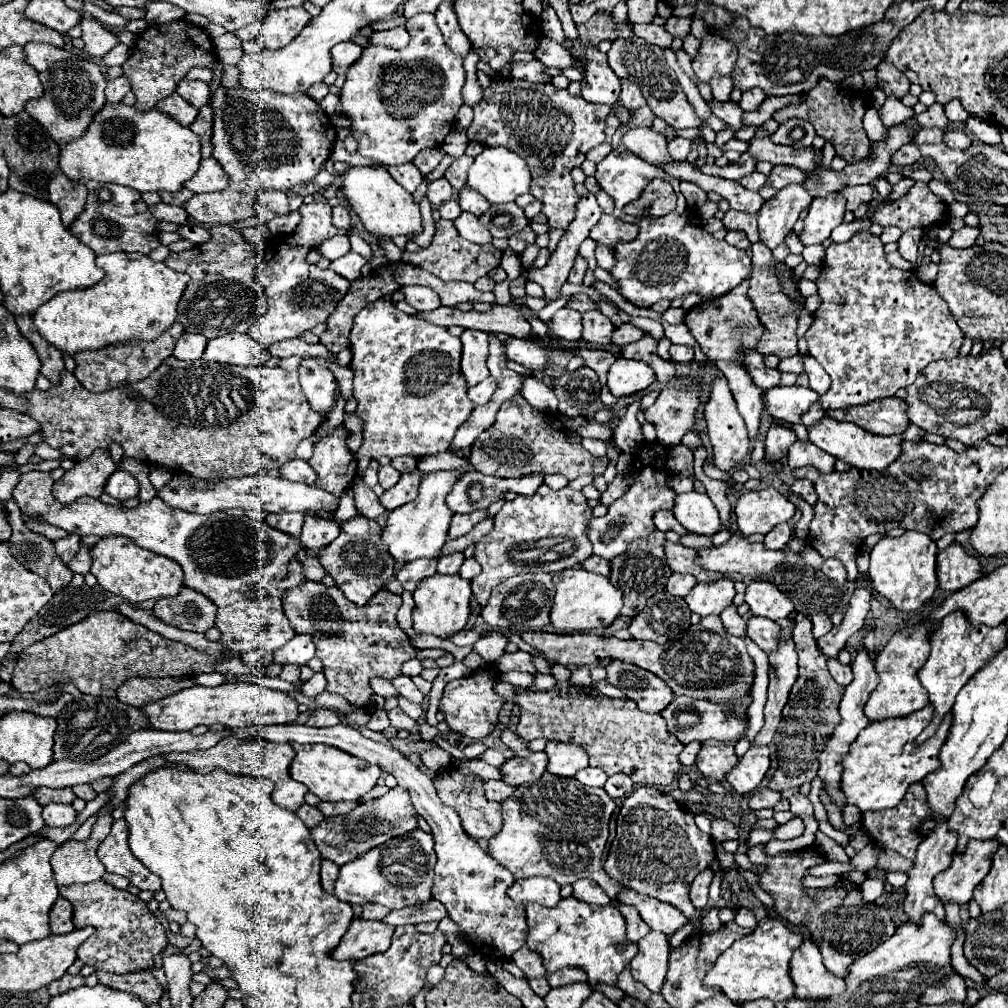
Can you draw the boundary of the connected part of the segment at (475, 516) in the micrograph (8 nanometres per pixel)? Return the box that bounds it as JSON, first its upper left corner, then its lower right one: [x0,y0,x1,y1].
[449,510,487,538]

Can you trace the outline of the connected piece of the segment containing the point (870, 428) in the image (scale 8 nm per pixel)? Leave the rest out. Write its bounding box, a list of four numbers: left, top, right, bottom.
[827,396,911,436]

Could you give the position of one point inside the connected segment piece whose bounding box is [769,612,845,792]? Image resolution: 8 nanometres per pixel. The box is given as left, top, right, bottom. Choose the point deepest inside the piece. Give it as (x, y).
(812, 713)

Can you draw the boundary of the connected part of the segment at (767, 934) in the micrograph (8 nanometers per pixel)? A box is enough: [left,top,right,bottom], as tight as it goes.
[705,916,803,1004]

